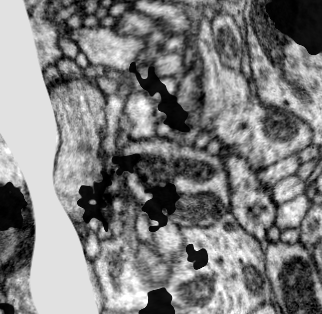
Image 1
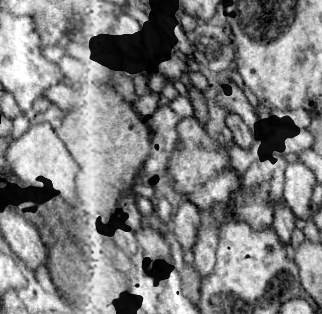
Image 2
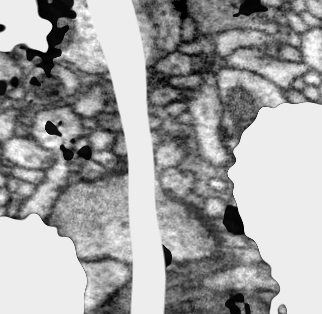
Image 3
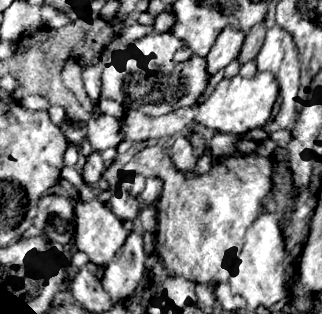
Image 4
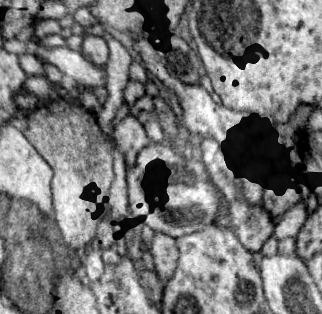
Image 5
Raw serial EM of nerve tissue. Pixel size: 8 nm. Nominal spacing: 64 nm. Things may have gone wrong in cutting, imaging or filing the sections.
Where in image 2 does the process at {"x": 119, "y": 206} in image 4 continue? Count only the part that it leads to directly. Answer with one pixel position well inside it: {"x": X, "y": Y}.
{"x": 182, "y": 105}

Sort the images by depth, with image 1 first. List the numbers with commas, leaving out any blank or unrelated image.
1, 5, 2, 3, 4

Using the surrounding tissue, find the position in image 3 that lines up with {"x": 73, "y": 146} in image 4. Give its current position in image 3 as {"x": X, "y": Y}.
{"x": 162, "y": 69}

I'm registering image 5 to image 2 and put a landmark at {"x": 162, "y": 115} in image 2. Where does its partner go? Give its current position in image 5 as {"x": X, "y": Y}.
{"x": 130, "y": 132}

